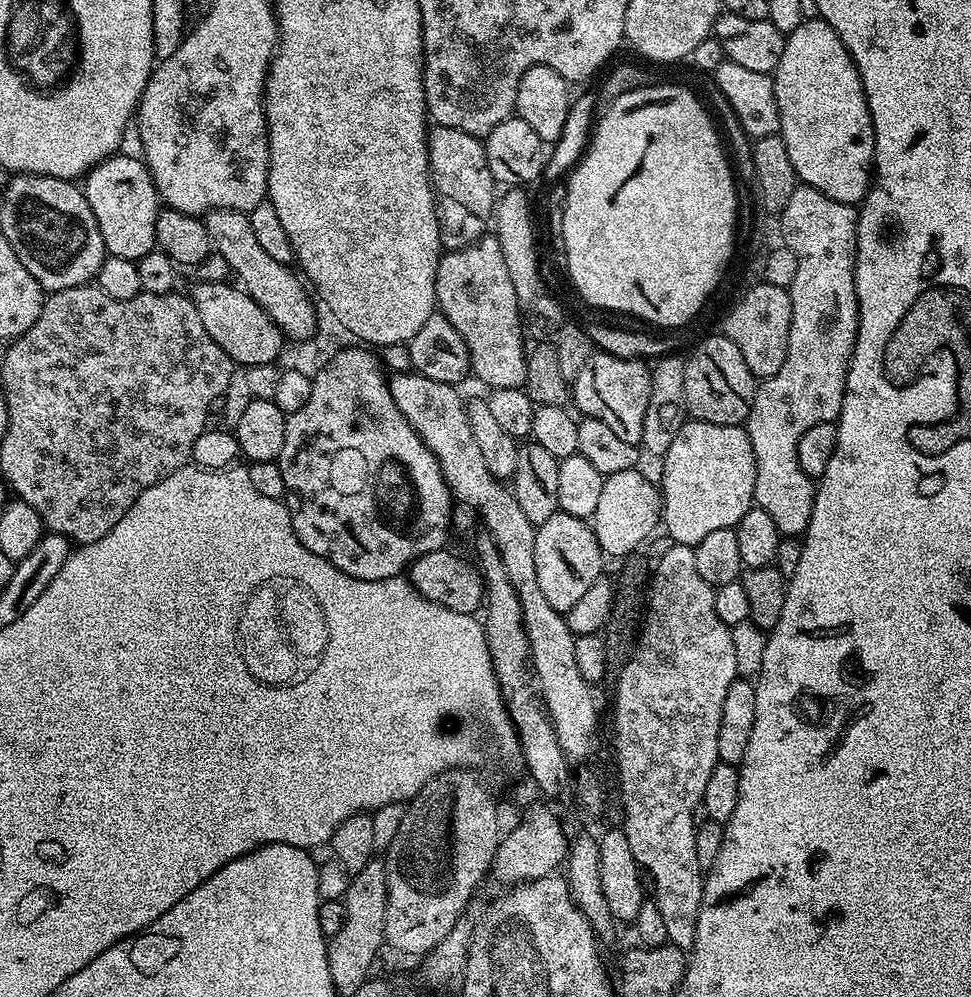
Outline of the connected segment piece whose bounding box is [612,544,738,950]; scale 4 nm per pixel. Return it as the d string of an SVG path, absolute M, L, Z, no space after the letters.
M672 544L661 554L660 561L654 564L654 571L650 576L650 587L646 593L644 623L640 630L640 639L636 641L636 651L632 653L626 666L614 680L614 684L616 684L616 713L612 716L612 724L616 727L616 780L620 783L620 804L624 807L622 827L630 842L630 850L634 850L636 863L646 873L651 891L652 888L656 891L654 899L662 914L662 923L666 926L668 943L685 950L690 950L696 941L698 910L702 906L702 898L704 897L705 873L700 871L698 853L694 851L694 838L698 823L696 812L698 816L698 809L706 794L706 782L709 781L710 774L714 774L714 766L720 763L718 730L722 726L722 702L726 702L726 690L730 690L730 686L738 679L732 629L726 622L722 622L722 618L718 618L718 610L714 610L716 589L706 582L706 578L702 578L702 574L698 574L698 566L694 562L695 553L695 547L691 544Z

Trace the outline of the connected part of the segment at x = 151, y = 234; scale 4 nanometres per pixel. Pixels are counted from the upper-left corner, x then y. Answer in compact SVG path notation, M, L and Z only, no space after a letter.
M124 155L110 156L101 164L94 165L83 177L82 187L86 202L90 202L90 210L94 210L94 216L98 218L105 253L137 261L157 247L156 219L162 201L148 165L139 155Z

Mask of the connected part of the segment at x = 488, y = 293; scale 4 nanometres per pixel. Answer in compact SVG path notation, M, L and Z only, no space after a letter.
M486 234L474 244L465 248L454 248L445 251L440 258L436 271L436 307L440 313L462 334L462 342L466 342L466 350L472 363L471 375L477 376L489 389L524 387L528 358L526 355L526 331L522 323L522 309L518 302L518 294L514 294L514 286L510 282L510 274L506 270L506 262L502 258L502 246L495 235Z

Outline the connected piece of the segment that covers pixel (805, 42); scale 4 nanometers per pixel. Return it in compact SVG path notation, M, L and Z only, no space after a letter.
M806 18L798 26L798 30L794 30L785 35L782 62L778 62L774 73L774 94L778 98L778 114L780 115L780 131L778 134L786 142L786 154L790 154L790 166L794 166L797 181L801 185L826 194L826 198L834 198L834 202L838 202L839 204L859 205L863 201L866 193L868 193L868 189L874 179L873 168L876 159L876 135L874 134L874 126L872 125L870 110L866 102L864 87L860 81L858 70L852 61L852 55L846 50L842 38L838 38L836 31L825 20Z

